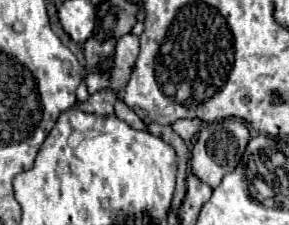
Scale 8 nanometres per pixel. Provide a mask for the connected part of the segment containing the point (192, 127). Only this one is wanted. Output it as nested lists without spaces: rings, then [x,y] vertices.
[[[192,118],[192,120],[176,120],[172,124],[172,130],[176,134],[180,134],[186,142],[192,142],[192,138],[198,134],[200,126],[202,126],[202,122],[198,118]]]

